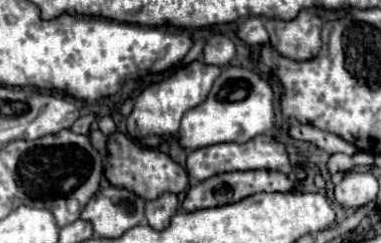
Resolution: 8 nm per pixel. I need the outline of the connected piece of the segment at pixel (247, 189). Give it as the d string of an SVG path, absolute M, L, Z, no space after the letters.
M234 171L234 173L220 173L214 175L206 181L200 181L196 187L192 187L186 193L186 199L182 203L182 207L186 211L198 211L198 209L206 209L206 207L218 207L218 205L228 205L228 203L236 203L242 201L250 195L262 193L262 191L282 191L288 193L294 187L294 179L278 173L278 171Z

